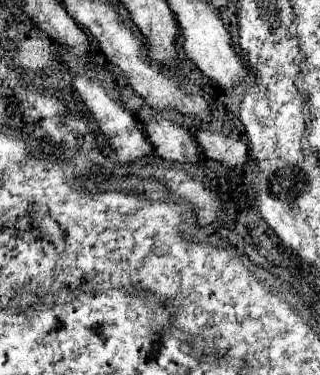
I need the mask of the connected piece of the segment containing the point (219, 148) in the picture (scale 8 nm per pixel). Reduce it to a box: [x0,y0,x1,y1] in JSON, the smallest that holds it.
[197,129,247,167]

